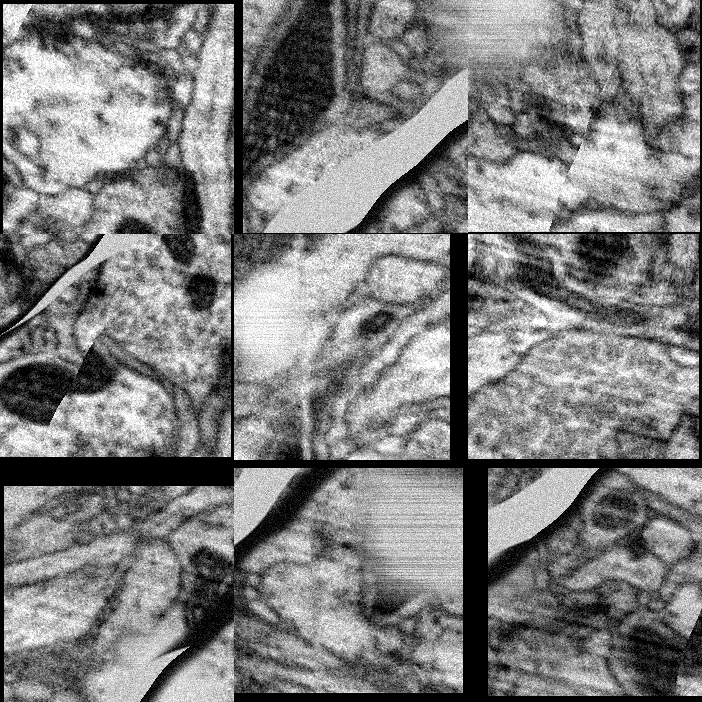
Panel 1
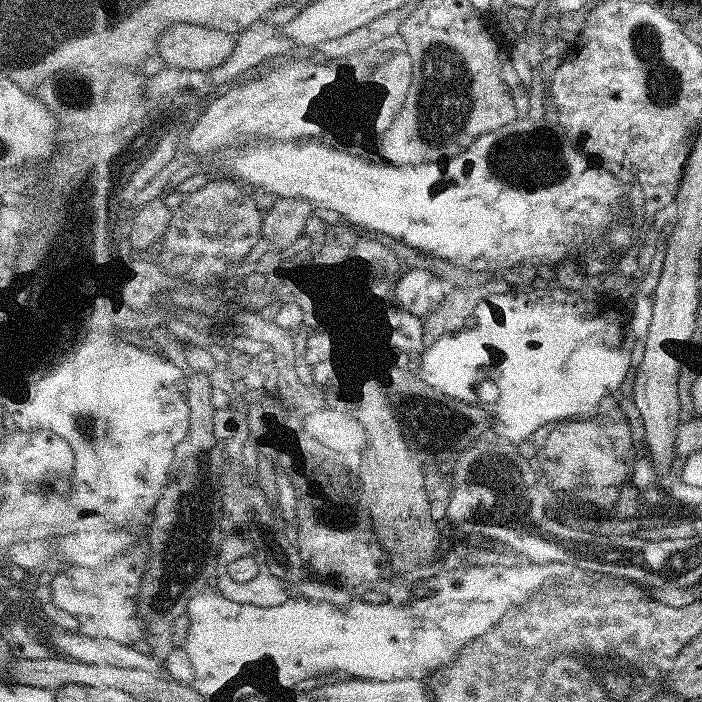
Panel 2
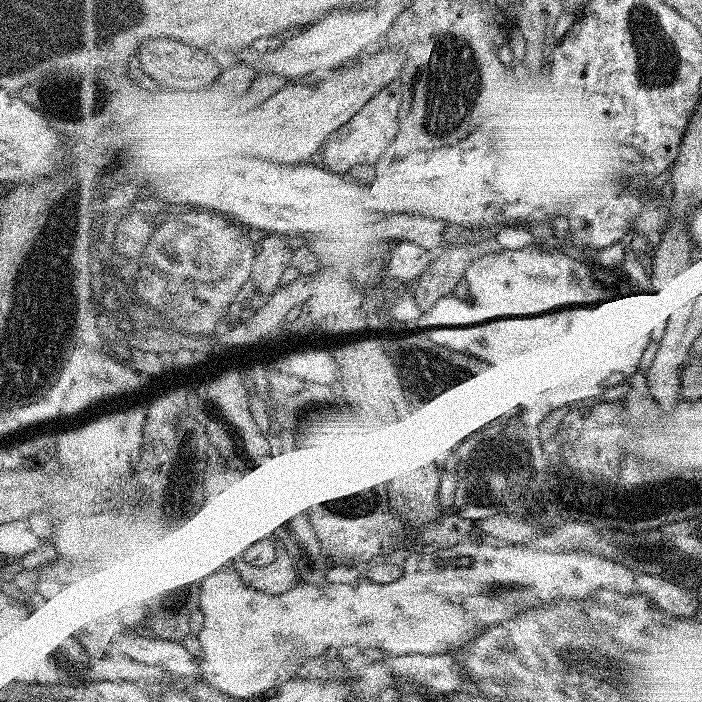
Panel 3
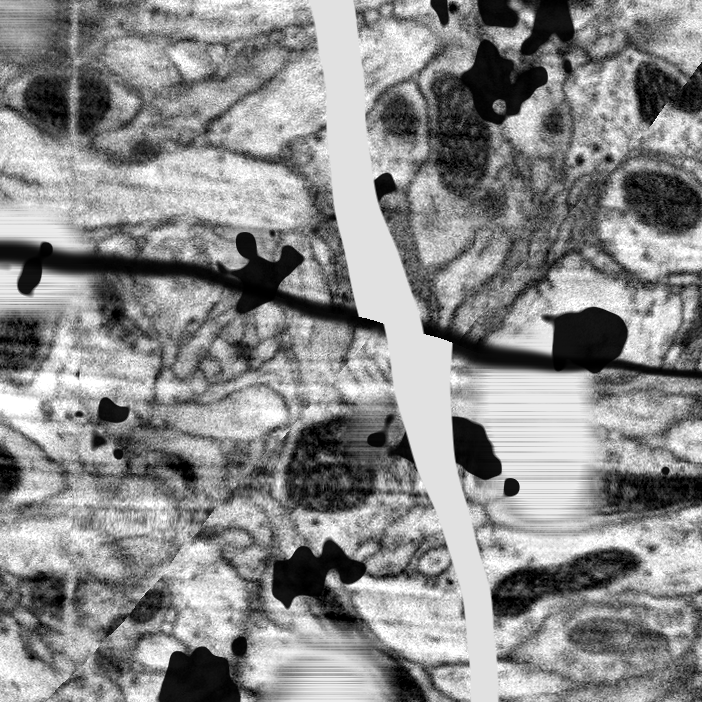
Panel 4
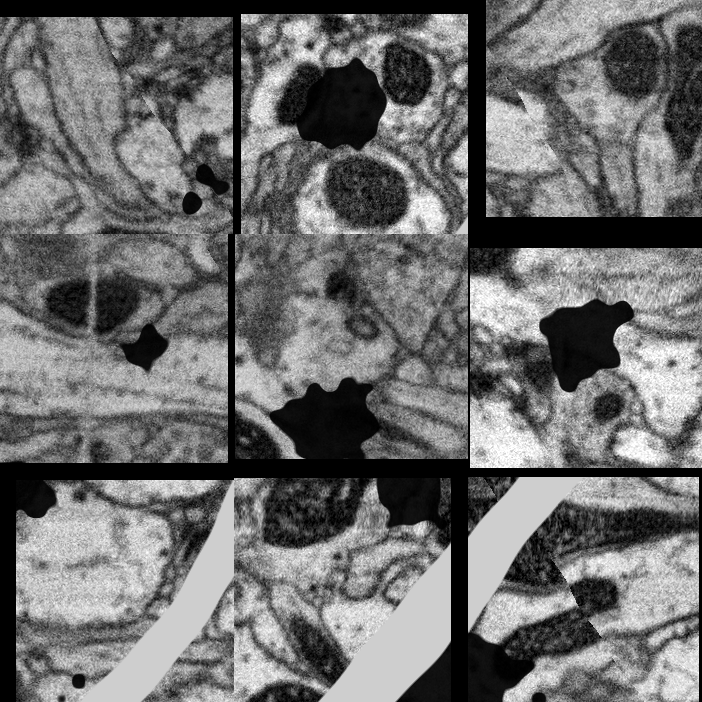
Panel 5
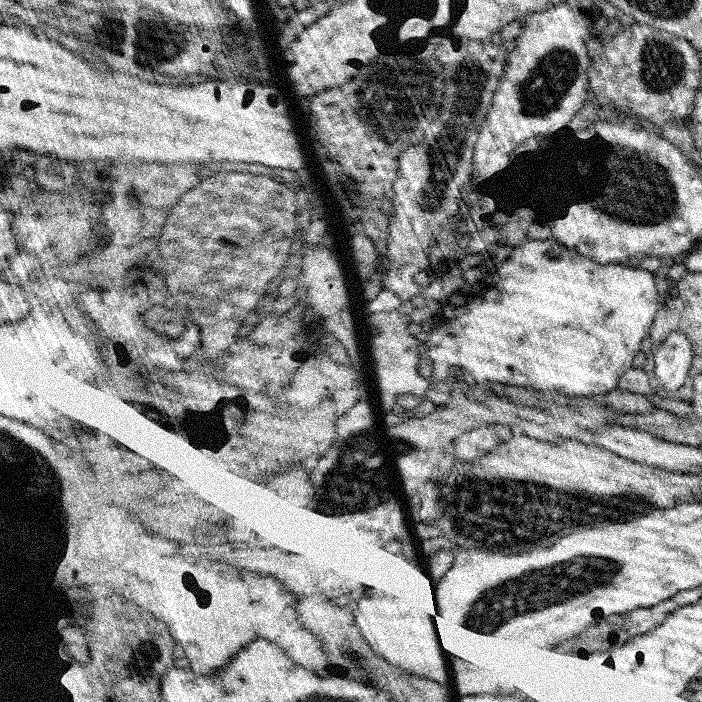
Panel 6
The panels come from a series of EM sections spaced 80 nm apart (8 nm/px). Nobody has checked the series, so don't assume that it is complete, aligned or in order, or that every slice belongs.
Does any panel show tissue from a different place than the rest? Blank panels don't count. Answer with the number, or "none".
none

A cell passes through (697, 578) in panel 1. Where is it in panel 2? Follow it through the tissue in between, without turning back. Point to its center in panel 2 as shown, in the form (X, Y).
(454, 316)

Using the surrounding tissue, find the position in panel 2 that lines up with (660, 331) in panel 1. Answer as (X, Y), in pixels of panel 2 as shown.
(637, 567)

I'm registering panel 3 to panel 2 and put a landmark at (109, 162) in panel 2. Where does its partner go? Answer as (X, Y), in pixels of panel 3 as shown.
(94, 173)

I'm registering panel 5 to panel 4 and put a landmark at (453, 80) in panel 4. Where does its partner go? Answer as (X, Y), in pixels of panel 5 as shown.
(691, 24)

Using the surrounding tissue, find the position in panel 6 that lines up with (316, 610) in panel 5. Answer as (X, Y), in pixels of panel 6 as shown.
(351, 616)

